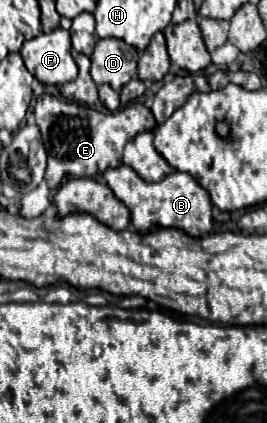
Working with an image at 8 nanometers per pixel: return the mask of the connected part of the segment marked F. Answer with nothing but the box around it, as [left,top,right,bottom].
[21,28,79,86]

